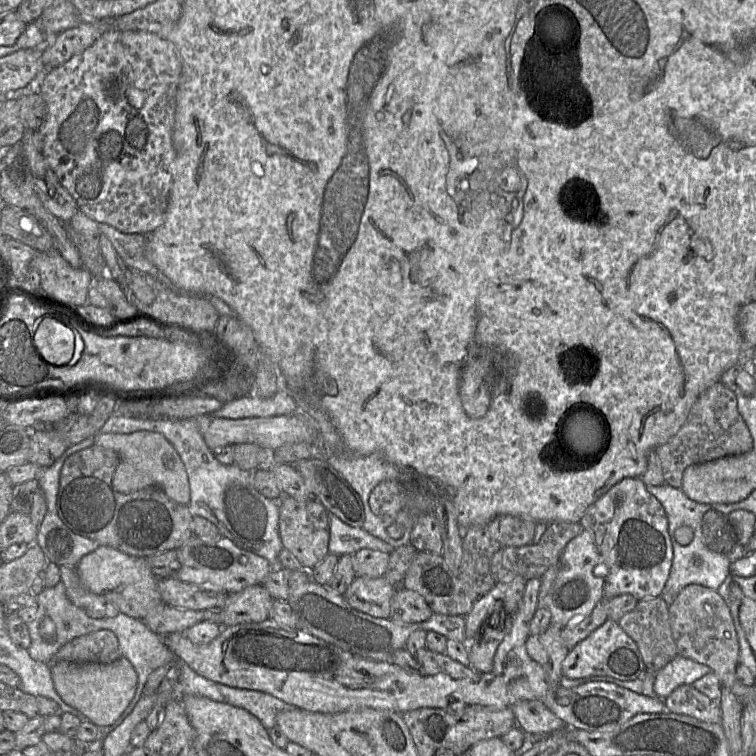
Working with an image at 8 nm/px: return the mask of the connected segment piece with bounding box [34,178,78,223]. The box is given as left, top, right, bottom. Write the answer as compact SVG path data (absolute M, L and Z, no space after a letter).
M34 178L34 191L43 206L63 223L69 223L78 211L74 199L60 183L46 185L41 179Z

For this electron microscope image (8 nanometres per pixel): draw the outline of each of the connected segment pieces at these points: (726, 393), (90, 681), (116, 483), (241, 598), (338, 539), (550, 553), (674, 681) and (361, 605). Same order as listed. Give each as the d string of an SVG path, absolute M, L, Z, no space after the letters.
M721 381L706 389L693 405L685 424L667 443L656 448L661 462L665 484L682 488L685 469L731 455L740 455L753 449L753 438L737 408L737 396Z
M121 656L111 663L51 663L54 687L61 699L98 727L108 727L125 711L137 688L138 676L128 659Z
M136 431L129 434L96 433L95 444L115 451L120 456L120 463L113 475L112 485L120 493L130 493L147 486L158 486L173 501L187 505L190 502L190 487L185 466L173 445L160 433L150 431Z
M262 585L248 586L240 592L227 594L219 610L223 627L246 622L263 622L269 619L273 598Z
M329 514L329 554L338 557L346 554L353 555L361 549L390 554L394 547L372 536L363 528L351 527L335 515Z
M552 522L548 524L545 532L537 544L528 544L520 547L505 547L498 550L491 559L491 574L497 582L508 583L516 576L522 576L527 581L533 578L542 578L551 566L559 565L561 555L574 537L582 532L583 527L579 523Z
M677 655L664 668L655 673L655 696L665 699L672 691L681 685L692 685L711 669L692 659Z
M356 577L344 592L345 601L355 610L376 618L390 617L390 601L397 587L384 577Z

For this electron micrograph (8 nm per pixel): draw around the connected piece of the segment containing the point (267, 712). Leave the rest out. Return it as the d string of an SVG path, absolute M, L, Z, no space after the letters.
M220 683L217 687L224 697L224 702L246 709L260 720L266 730L277 725L278 713L297 708L265 692L230 687Z

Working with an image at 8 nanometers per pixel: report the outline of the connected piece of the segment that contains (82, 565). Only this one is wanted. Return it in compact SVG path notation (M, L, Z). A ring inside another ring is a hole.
M99 546L83 556L76 569L86 589L105 597L120 613L143 620L152 609L163 603L158 591L158 578L151 572L147 558L131 556L109 546Z

